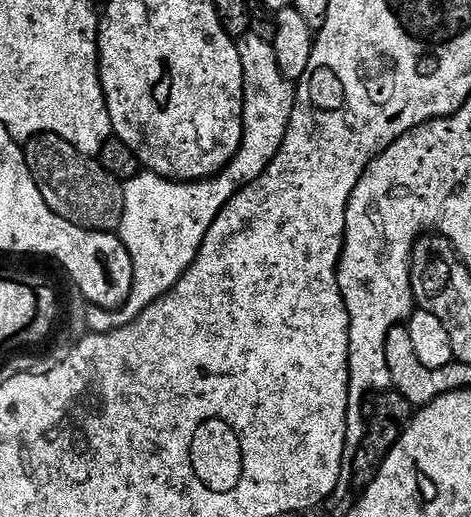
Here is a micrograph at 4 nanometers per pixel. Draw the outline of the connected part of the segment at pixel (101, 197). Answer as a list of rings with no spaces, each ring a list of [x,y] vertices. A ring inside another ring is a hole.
[[[36,135],[23,147],[29,172],[43,193],[43,201],[59,217],[88,231],[116,232],[123,221],[122,180],[117,179],[96,158],[84,155],[71,141],[58,135]]]

